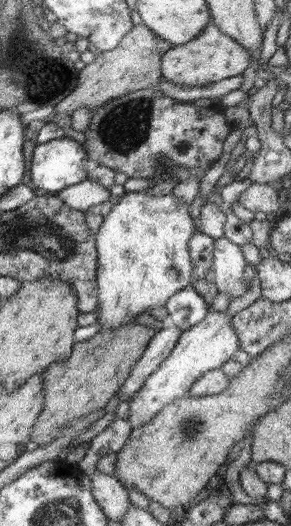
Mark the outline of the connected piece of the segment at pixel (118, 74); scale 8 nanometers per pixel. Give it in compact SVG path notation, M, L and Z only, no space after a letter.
M142 23L134 25L131 31L123 36L119 46L111 51L97 53L95 61L85 65L80 71L75 90L55 107L55 114L67 114L71 117L81 106L87 106L91 114L94 114L94 111L111 99L141 89L158 90L158 82L162 77L162 55L172 46L155 35L148 26Z

